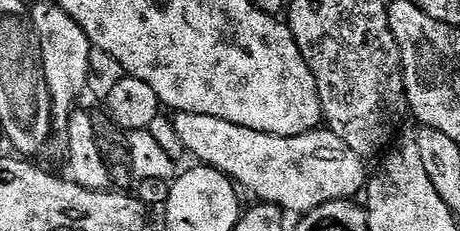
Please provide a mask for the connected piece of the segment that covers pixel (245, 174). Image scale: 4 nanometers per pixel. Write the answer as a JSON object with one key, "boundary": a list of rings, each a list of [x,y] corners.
{"boundary":[[[178,113],[172,120],[179,141],[190,155],[194,154],[198,158],[195,160],[199,164],[215,167],[239,188],[247,187],[255,195],[255,200],[281,207],[286,213],[315,211],[320,205],[337,199],[353,200],[354,194],[357,191],[359,194],[368,182],[367,160],[348,149],[348,145],[344,145],[344,141],[328,129],[309,131],[296,137],[276,137],[272,133],[256,133],[256,129],[244,129],[244,125],[232,125],[232,121],[224,121],[220,117]]]}

